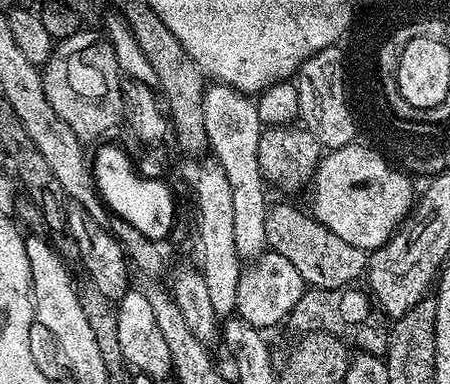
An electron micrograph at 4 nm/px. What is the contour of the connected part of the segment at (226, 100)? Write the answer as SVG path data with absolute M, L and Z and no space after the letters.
M209 84L205 87L203 96L203 118L205 120L205 131L209 137L208 149L212 157L222 166L227 174L228 183L231 184L232 203L235 214L235 248L241 260L257 260L266 253L265 225L270 207L265 206L265 189L267 183L259 168L259 140L263 124L259 120L257 103L250 95L243 94L233 86L224 84Z

